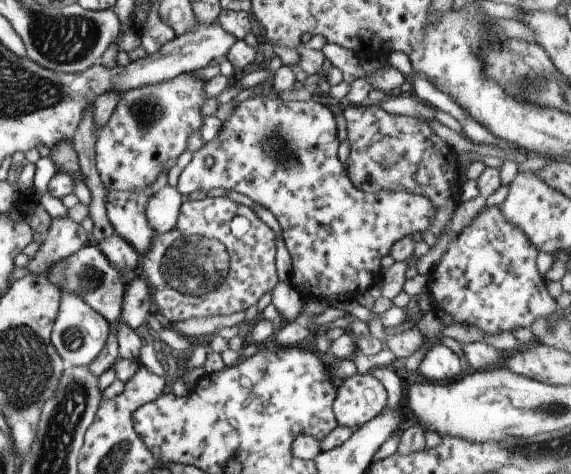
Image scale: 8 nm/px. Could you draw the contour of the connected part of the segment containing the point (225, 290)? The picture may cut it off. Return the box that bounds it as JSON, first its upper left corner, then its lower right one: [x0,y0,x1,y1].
[139,196,279,323]

